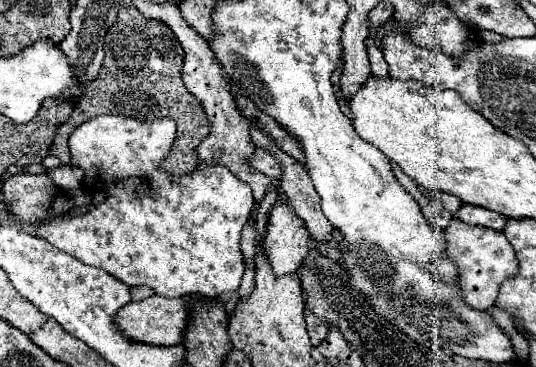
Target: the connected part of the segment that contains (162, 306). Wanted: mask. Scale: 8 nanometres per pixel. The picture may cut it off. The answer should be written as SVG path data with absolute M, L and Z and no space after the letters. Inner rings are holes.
M150 296L142 302L132 302L126 304L118 314L116 314L116 324L122 328L122 332L128 338L134 338L138 342L146 342L146 344L180 344L180 340L184 340L184 324L188 324L188 300L192 300L192 296L184 296L184 298L160 298L160 296Z

